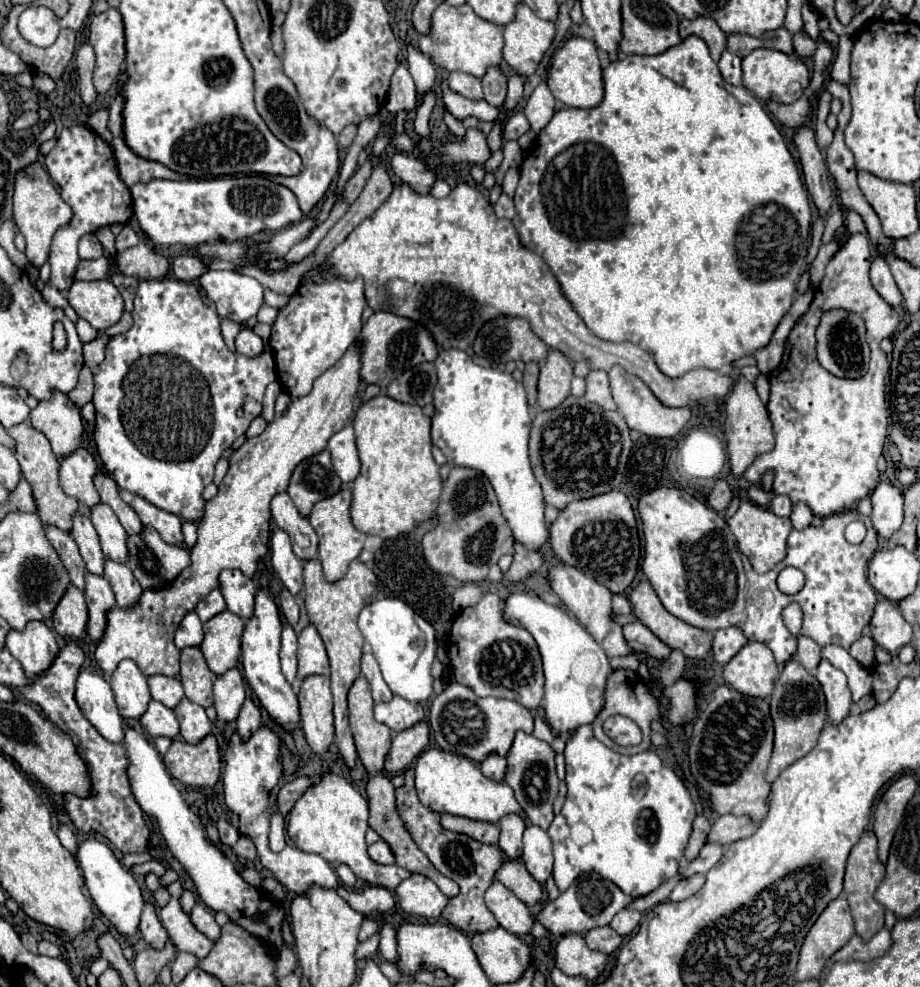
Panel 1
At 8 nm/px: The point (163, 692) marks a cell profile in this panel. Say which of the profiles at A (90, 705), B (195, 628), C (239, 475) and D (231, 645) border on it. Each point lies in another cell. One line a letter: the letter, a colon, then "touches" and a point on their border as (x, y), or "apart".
A: apart
B: apart
C: touches (163, 675)
D: apart

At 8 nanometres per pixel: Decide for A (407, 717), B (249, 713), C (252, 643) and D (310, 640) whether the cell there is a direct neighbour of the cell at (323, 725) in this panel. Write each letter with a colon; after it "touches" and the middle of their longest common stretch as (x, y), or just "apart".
A: apart
B: apart
C: touches (298, 708)
D: touches (314, 674)

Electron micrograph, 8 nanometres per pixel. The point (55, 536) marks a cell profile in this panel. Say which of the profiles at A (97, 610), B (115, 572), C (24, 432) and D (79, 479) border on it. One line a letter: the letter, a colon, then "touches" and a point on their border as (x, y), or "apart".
A: touches (84, 582)
B: apart
C: touches (58, 528)
D: apart

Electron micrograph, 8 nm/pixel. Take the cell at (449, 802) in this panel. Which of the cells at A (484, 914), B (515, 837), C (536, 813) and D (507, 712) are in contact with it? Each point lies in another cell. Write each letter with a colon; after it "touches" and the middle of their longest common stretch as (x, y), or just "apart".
A: touches (419, 798)
B: touches (507, 814)
C: touches (514, 795)
D: touches (456, 753)

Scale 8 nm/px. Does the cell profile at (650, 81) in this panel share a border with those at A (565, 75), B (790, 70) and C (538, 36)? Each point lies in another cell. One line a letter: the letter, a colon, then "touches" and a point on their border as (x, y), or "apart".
A: touches (590, 107)
B: touches (753, 93)
C: apart

